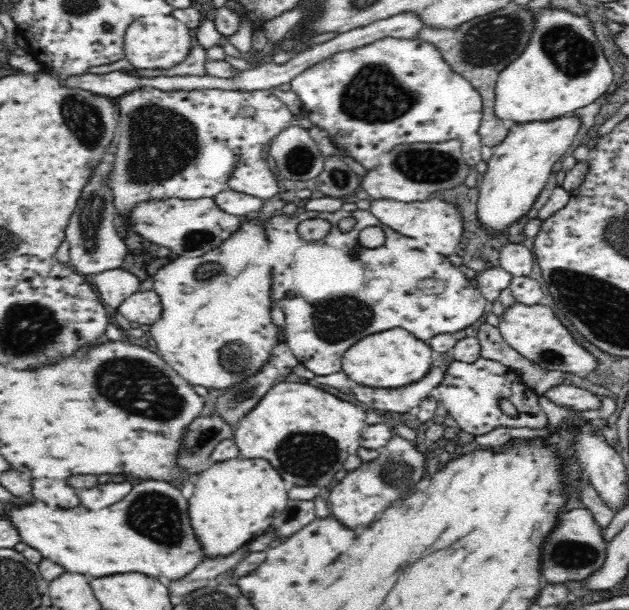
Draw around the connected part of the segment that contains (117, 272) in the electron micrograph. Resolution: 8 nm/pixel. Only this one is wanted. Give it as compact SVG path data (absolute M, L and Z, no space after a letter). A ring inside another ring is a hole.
M113 269L95 276L90 276L90 284L99 294L99 299L110 306L118 309L118 306L138 291L141 284L140 279L122 269Z

